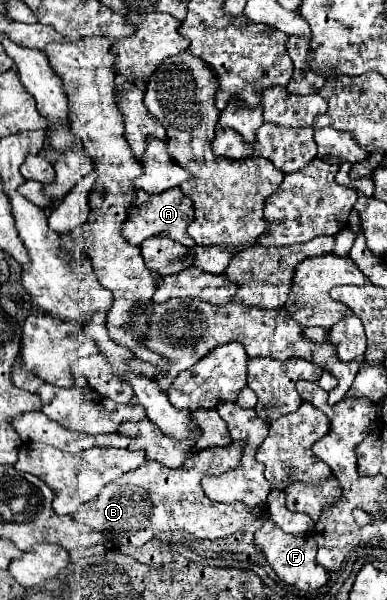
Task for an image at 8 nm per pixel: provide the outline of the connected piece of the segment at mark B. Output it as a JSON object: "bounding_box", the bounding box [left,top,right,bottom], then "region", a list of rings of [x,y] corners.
{"bounding_box":[74,443,268,553],"region":[[[232,443],[228,447],[212,447],[196,451],[188,461],[176,469],[162,467],[156,461],[146,461],[140,469],[118,477],[116,481],[108,483],[96,499],[84,503],[76,513],[74,519],[100,531],[108,533],[110,547],[100,545],[102,549],[112,549],[118,553],[122,547],[118,545],[144,545],[144,541],[154,541],[162,531],[188,531],[194,537],[202,539],[222,539],[232,533],[242,531],[256,531],[268,519],[266,507],[246,507],[242,503],[216,503],[208,499],[200,487],[200,477],[204,473],[224,473],[234,469],[240,463],[244,443]]]}

